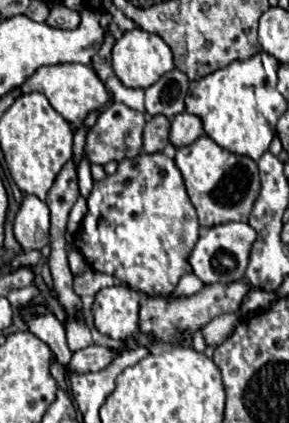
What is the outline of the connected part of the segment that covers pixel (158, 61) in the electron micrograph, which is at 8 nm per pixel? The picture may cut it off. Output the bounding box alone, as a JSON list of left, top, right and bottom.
[113,27,173,87]

